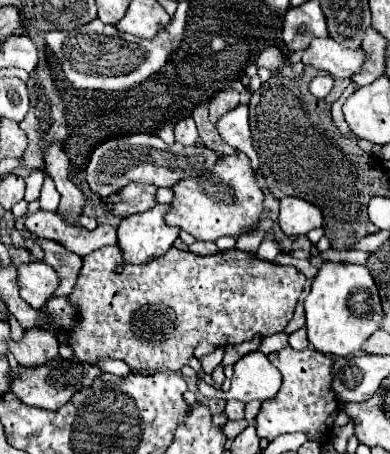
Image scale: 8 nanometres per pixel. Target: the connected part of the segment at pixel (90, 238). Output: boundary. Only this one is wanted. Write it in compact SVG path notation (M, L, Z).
M38 210L26 218L28 232L46 240L54 240L78 256L86 256L96 248L116 244L116 230L108 224L100 224L96 230L86 230L70 226L58 216L44 216L44 214L48 212Z

